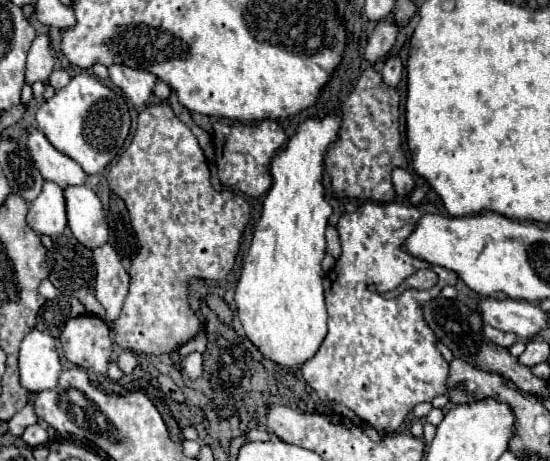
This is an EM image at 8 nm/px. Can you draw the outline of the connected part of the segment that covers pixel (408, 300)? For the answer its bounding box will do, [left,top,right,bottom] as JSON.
[300,202,458,432]

